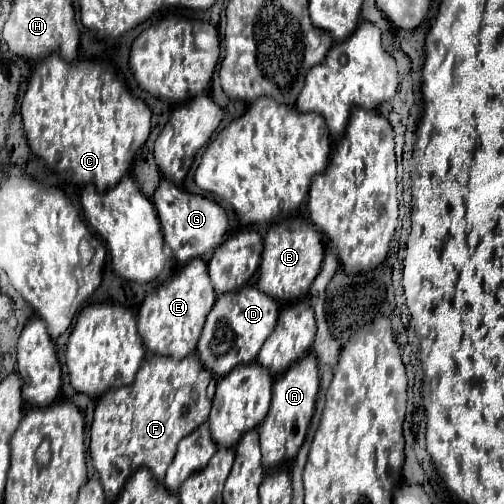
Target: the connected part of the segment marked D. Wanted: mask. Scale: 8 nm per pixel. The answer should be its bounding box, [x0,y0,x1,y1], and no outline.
[197,287,279,377]

